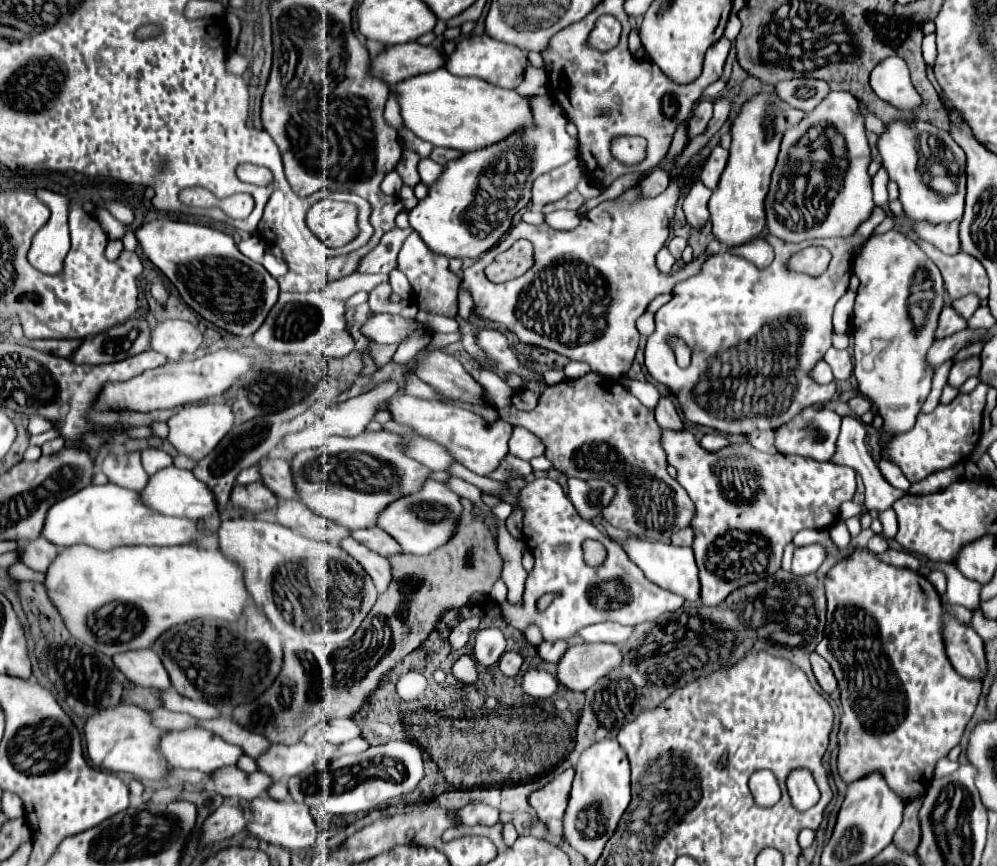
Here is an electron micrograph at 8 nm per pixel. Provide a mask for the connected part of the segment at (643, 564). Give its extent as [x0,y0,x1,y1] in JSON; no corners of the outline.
[621,540,701,602]

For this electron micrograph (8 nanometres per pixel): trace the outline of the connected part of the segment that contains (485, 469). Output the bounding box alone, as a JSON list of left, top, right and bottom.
[387,394,513,476]

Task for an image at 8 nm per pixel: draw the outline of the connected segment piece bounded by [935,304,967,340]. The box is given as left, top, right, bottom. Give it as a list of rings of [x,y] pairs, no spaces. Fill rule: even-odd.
[[[945,304],[943,310],[941,310],[939,324],[937,324],[935,340],[941,340],[941,338],[945,338],[949,334],[955,334],[957,330],[963,330],[963,328],[967,328],[967,322],[961,316],[957,316],[957,312],[949,304]]]

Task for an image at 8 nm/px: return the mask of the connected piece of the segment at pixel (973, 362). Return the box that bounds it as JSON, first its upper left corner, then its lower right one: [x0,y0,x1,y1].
[949,356,981,388]

